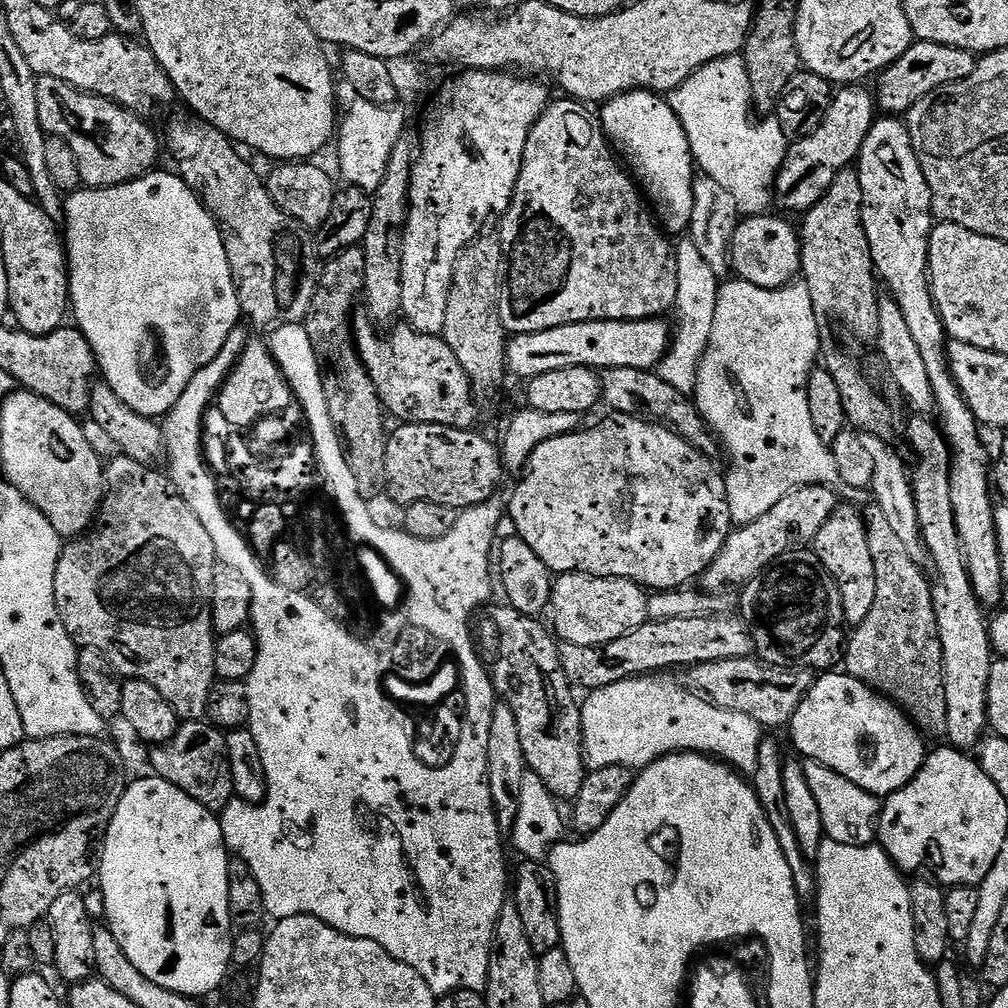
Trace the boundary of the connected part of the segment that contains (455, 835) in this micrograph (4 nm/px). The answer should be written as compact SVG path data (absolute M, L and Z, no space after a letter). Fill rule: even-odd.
M303 323L281 324L275 331L276 356L280 356L280 364L284 364L284 372L288 372L288 376L292 376L292 384L296 384L296 392L300 392L300 400L304 400L302 408L308 408L308 420L312 420L312 432L316 432L316 445L320 448L320 464L324 464L324 476L328 476L328 488L332 488L332 492L336 492L336 500L340 500L340 508L344 508L344 516L348 516L348 524L352 524L352 532L356 532L356 536L360 536L360 540L368 540L368 544L376 544L376 548L380 548L380 552L384 552L384 556L388 556L388 560L392 560L392 564L401 568L404 580L408 580L408 584L412 584L412 616L416 616L416 620L420 620L420 624L424 624L424 628L432 628L432 632L437 632L442 639L448 640L448 644L452 647L451 655L454 657L455 667L456 664L460 667L460 680L464 683L462 705L466 730L462 730L462 742L458 745L458 754L451 760L446 771L428 772L428 768L420 768L420 764L416 764L416 760L412 760L412 756L408 752L408 740L404 740L404 736L400 736L400 727L392 721L382 706L380 688L376 688L376 668L370 652L365 648L360 648L360 644L356 644L356 640L348 640L348 636L344 636L344 632L340 632L340 628L336 628L336 624L332 624L332 620L328 620L328 616L324 616L324 612L320 612L320 608L316 608L316 604L308 604L308 600L300 600L300 596L292 596L292 592L280 592L280 588L276 588L276 584L268 584L268 580L264 580L264 572L260 572L260 568L256 568L256 560L252 560L252 556L248 556L248 548L244 548L244 540L240 540L240 536L236 536L232 524L228 524L228 520L224 520L224 512L220 512L220 504L216 504L216 492L212 492L212 480L208 480L208 472L204 472L203 466L200 465L200 452L196 452L196 435L200 433L200 408L204 408L204 400L208 400L208 392L212 392L212 388L216 388L216 380L226 380L229 375L226 365L230 359L230 354L234 354L235 344L238 342L238 331L232 332L228 343L222 346L222 350L214 358L214 362L198 369L194 378L190 378L190 386L186 386L186 390L178 398L178 402L162 420L166 464L168 460L166 472L170 477L172 487L187 502L190 510L194 510L194 514L198 514L198 522L202 522L202 527L208 531L214 542L217 561L228 565L230 568L236 568L238 574L242 574L242 578L246 578L246 586L252 591L250 628L256 638L256 661L254 662L254 670L246 681L248 701L250 702L250 718L246 727L249 732L254 734L254 742L258 742L258 754L262 754L262 766L266 770L268 793L261 804L248 804L245 800L234 798L224 807L224 811L219 813L224 844L228 847L229 853L235 859L244 862L249 867L250 873L254 874L262 892L265 913L269 917L272 915L272 918L276 920L285 920L295 916L313 916L322 922L326 922L326 926L330 926L342 934L354 938L366 938L370 942L378 942L378 946L382 946L382 950L386 950L386 954L398 958L398 962L406 962L406 966L413 968L426 982L426 986L430 986L430 990L436 993L437 997L462 990L483 993L484 988L488 985L488 963L492 949L492 935L496 932L496 923L500 917L500 911L504 909L506 897L510 892L510 868L508 872L507 866L504 865L504 844L500 841L502 833L496 822L496 811L490 798L488 763L486 762L486 750L490 746L490 721L494 719L498 697L496 687L492 685L489 669L478 651L470 621L477 609L487 605L493 599L494 541L497 539L496 527L500 524L500 516L502 520L502 504L499 504L499 499L493 498L485 501L484 504L463 509L457 515L454 527L444 537L434 538L433 540L414 538L409 532L405 532L399 527L396 527L397 529L383 528L382 525L376 524L371 510L368 509L369 501L362 494L358 494L358 482L354 482L354 474L350 474L348 454L344 450L340 433L334 426L334 418L330 418L330 410L326 410L324 377L321 366L316 361L314 350L310 346L310 334L305 330Z

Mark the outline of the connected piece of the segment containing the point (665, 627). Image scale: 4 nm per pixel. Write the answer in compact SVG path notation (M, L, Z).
M701 614L669 620L649 619L638 630L604 644L601 648L561 643L560 665L569 684L577 689L591 690L614 686L614 682L622 682L632 676L660 674L665 670L672 670L668 668L684 670L694 664L751 657L754 649L748 625L739 615L724 615Z

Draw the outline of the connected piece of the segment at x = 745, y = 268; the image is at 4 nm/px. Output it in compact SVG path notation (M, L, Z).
M746 216L737 224L732 235L730 268L746 284L763 288L785 288L801 275L800 233L797 225L780 216Z

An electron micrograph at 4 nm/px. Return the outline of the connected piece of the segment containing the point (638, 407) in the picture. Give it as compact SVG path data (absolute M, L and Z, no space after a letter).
M610 368L602 376L602 400L606 405L609 404L613 413L622 416L638 416L642 420L659 422L666 428L680 435L684 440L693 444L700 452L705 454L715 453L718 448L718 440L707 422L702 418L702 414L696 408L695 403L685 393L674 390L670 382L666 382L655 371L646 368Z

